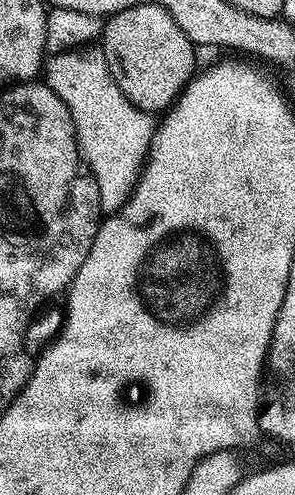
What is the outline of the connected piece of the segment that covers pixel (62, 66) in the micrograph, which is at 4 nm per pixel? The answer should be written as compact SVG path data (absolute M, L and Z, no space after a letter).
M83 47L53 54L44 65L44 83L52 91L56 91L60 99L64 99L72 115L82 160L86 162L90 173L96 179L96 187L100 187L103 214L116 213L119 207L130 198L130 192L134 190L134 184L138 182L139 172L146 164L150 152L150 138L153 137L156 128L151 114L137 109L126 98L124 91L116 87L116 79L112 79L112 71L108 71L108 63L104 59L101 48L98 47Z

